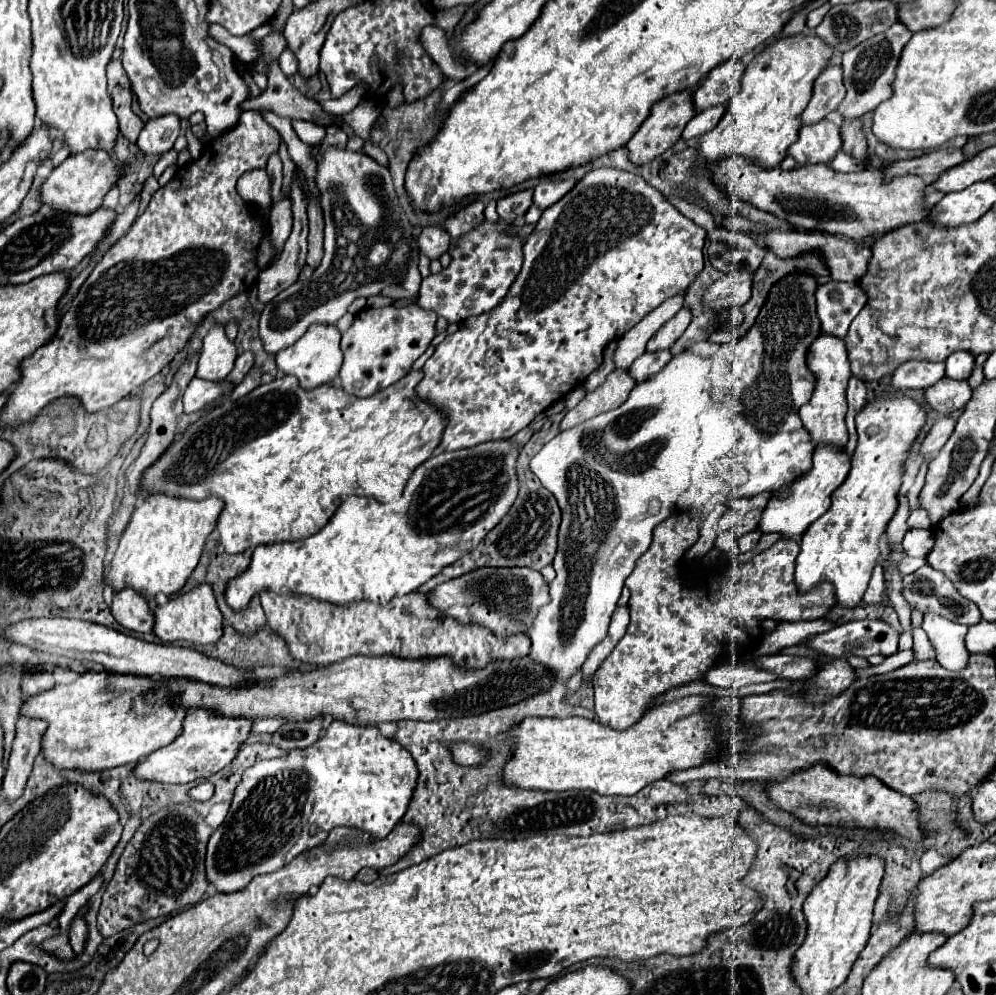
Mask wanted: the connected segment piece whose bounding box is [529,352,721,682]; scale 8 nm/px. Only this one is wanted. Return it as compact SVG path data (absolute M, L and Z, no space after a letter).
M681 352L677 356L673 356L673 360L665 366L665 370L661 370L659 374L651 376L649 380L637 384L629 398L615 410L611 412L605 412L605 414L599 414L597 418L591 418L587 422L583 422L581 426L575 426L571 430L565 430L565 432L559 432L551 442L547 442L539 454L535 454L531 458L531 470L533 474L541 480L541 484L557 498L559 502L559 508L561 508L561 526L559 526L559 542L557 542L557 554L555 554L555 560L553 560L553 568L557 572L555 580L549 584L551 586L551 602L547 606L543 606L543 610L539 610L539 618L535 620L535 626L529 630L529 638L531 638L531 660L541 664L547 672L551 672L553 680L561 680L561 682L567 682L577 670L581 670L583 662L587 660L589 652L593 650L593 646L597 646L605 634L607 634L607 628L609 628L609 620L611 620L611 614L613 610L617 608L617 600L621 596L621 590L625 586L625 578L633 572L633 566L637 562L637 558L649 548L651 544L651 534L655 530L657 524L661 524L665 518L669 518L675 510L675 502L677 498L689 488L691 484L691 470L695 466L705 466L705 458L707 454L703 452L709 452L709 448L699 448L701 444L701 432L703 432L703 438L705 438L705 444L707 444L707 434L713 438L717 436L717 426L721 426L721 420L717 420L717 408L709 414L709 420L703 422L699 420L699 416L703 414L703 410L707 410L711 406L711 386L713 386L713 374L711 374L711 362L707 358L701 358L701 356L693 356L693 354L687 354L687 352Z

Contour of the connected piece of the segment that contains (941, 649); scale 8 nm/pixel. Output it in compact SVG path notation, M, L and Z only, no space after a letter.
M925 614L923 630L927 632L929 642L933 644L937 654L937 662L943 668L951 672L963 672L967 668L971 656L971 652L965 646L967 626L937 614Z

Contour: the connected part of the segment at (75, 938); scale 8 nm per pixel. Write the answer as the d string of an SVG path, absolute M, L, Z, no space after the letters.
M77 914L77 916L75 916L75 920L73 920L73 926L71 926L71 930L69 930L69 940L71 940L73 952L79 952L79 950L83 950L85 936L87 936L87 930L85 930L85 926L83 926L81 914Z

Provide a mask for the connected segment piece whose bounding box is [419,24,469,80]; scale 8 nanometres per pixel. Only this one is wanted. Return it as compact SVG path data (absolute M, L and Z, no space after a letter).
M435 24L425 26L419 40L421 40L423 48L427 50L427 54L441 66L441 70L447 78L463 80L469 76L469 70L463 66L457 66L457 62L453 60L451 50L449 50L449 38L443 28L439 30L439 26L435 26Z

